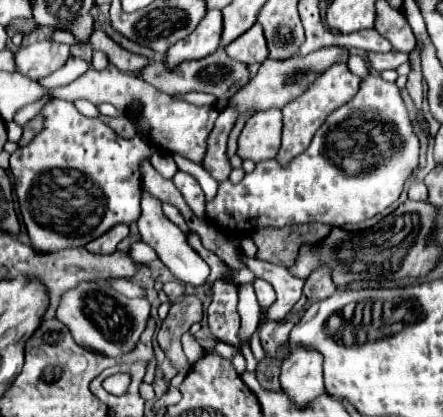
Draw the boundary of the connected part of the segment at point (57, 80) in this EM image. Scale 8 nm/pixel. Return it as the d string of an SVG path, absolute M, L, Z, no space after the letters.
M69 58L67 60L67 64L61 68L61 70L57 70L57 72L53 72L51 76L47 76L47 78L41 78L41 82L37 82L37 84L41 84L43 88L47 88L47 90L53 90L53 88L59 88L59 86L65 86L65 84L69 84L69 82L73 82L75 78L79 78L83 72L87 72L91 66L87 64L87 62L83 62L81 58Z

